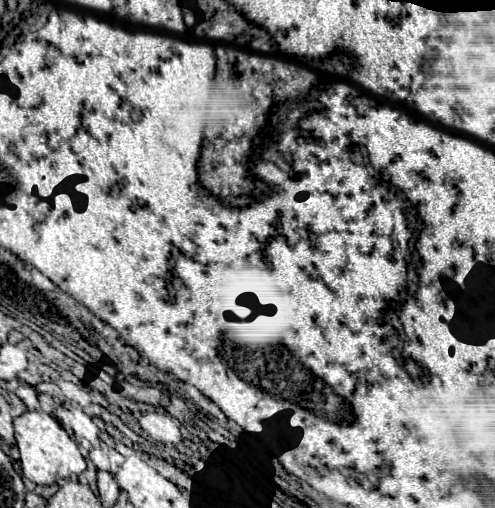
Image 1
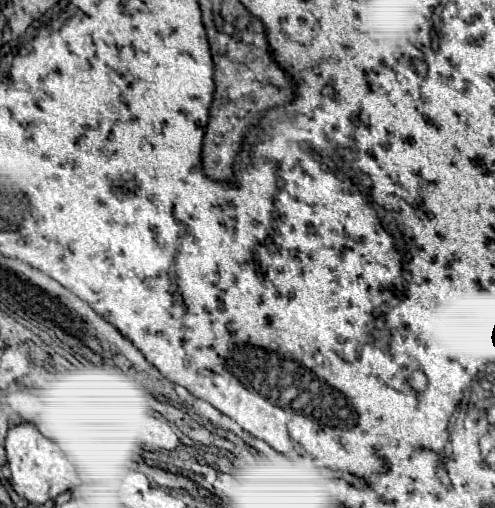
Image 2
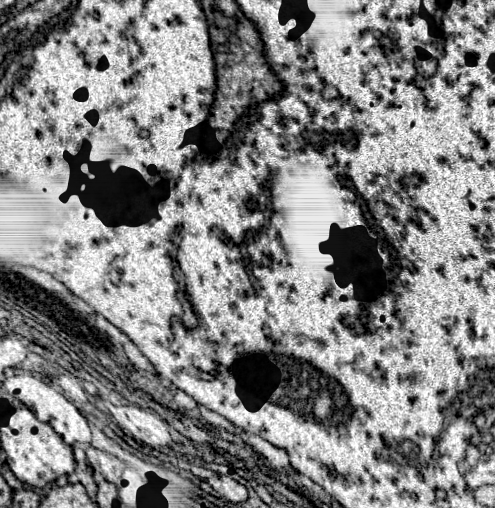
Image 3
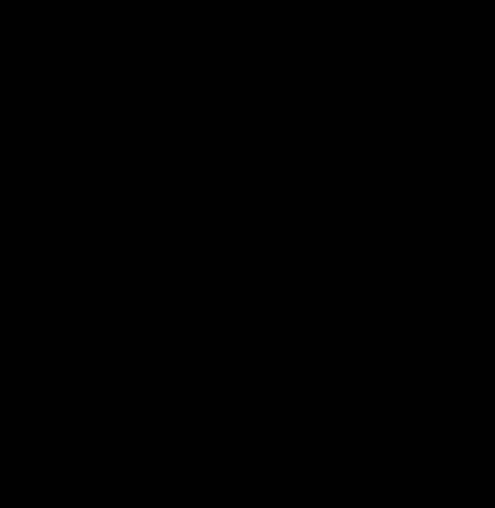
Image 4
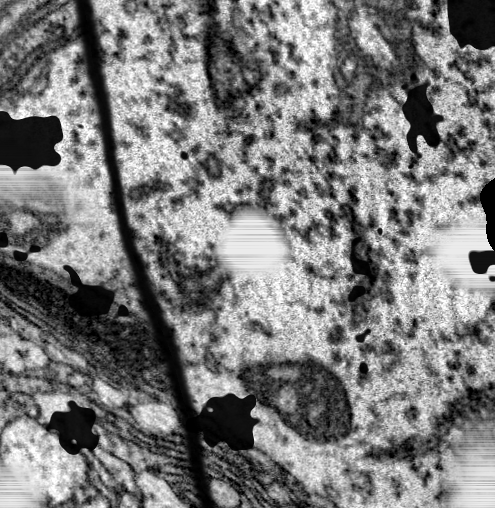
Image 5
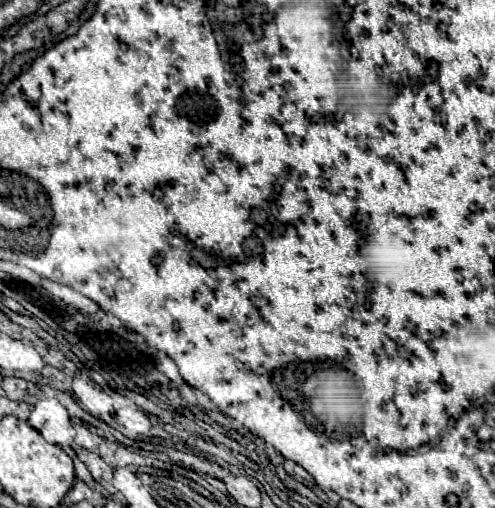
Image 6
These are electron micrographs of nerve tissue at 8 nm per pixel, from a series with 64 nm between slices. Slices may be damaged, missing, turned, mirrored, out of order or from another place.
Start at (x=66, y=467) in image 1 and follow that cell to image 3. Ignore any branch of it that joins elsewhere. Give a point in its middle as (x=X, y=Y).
(x=38, y=454)

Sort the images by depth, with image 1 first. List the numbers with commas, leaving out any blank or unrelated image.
1, 2, 3, 5, 6

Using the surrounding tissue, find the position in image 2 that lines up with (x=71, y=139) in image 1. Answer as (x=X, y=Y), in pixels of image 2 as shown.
(x=70, y=155)

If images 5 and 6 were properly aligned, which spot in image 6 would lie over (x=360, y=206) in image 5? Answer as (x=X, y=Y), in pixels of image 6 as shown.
(x=371, y=204)

